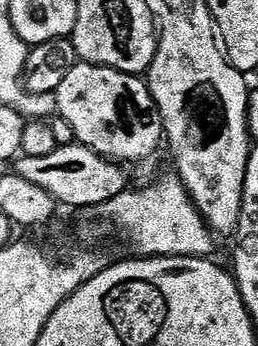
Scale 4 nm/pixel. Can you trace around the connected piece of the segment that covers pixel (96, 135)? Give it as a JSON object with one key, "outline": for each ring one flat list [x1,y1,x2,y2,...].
{"outline":[[79,61,68,77,60,81,57,99,58,111,63,121,74,130,78,138,75,140,103,159,131,165,148,158,157,149,158,142,163,142,164,124,145,78]]}

